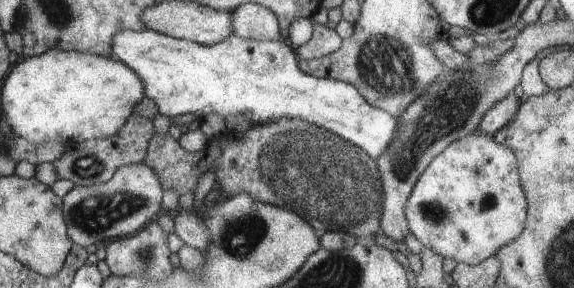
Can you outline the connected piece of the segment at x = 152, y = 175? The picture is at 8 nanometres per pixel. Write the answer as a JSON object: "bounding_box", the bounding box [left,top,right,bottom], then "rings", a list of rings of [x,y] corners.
{"bounding_box":[64,164,160,246],"rings":[[[128,164],[116,168],[106,184],[96,186],[74,186],[64,196],[64,220],[68,226],[68,236],[74,246],[88,246],[102,240],[118,240],[120,236],[132,236],[142,230],[142,226],[160,210],[160,178],[152,168],[144,164]]]}

